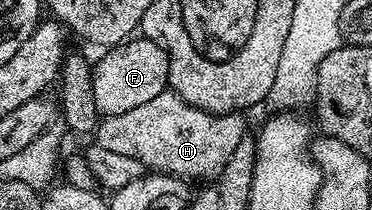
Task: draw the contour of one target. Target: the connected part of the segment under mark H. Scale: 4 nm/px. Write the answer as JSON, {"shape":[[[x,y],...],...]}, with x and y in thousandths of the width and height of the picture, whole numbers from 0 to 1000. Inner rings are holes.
{"shape":[[[449,429],[419,448],[419,467],[339,529],[336,543],[282,557],[261,605],[258,686],[261,700],[301,714],[312,733],[344,733],[344,752],[366,752],[401,805],[435,829],[454,824],[460,838],[497,848],[513,867],[575,867],[610,786],[613,752],[632,729],[634,695],[667,648],[651,562],[634,533],[551,533]]]}

